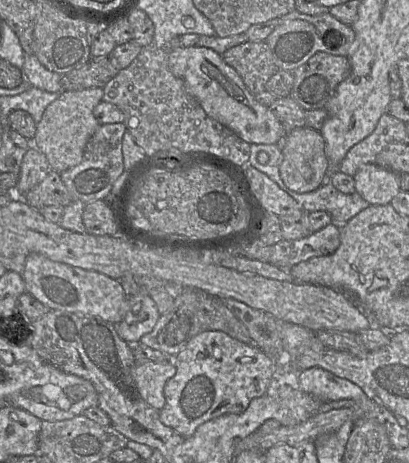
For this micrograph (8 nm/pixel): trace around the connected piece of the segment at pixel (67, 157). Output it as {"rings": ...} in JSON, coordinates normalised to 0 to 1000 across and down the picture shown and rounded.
{"rings":[[[220,190],[191,197],[152,197],[108,240],[88,268],[81,315],[115,341],[127,369],[149,374],[191,356],[210,311],[244,272],[227,238],[252,214],[252,190]]]}

